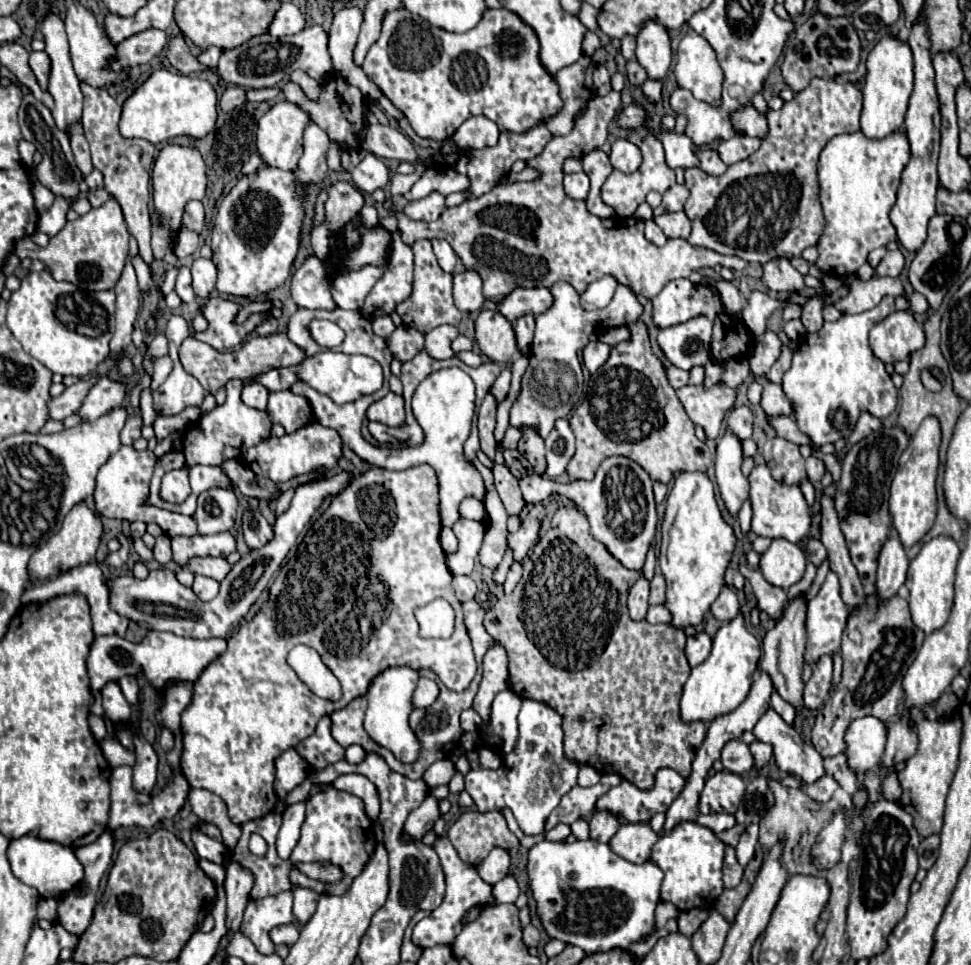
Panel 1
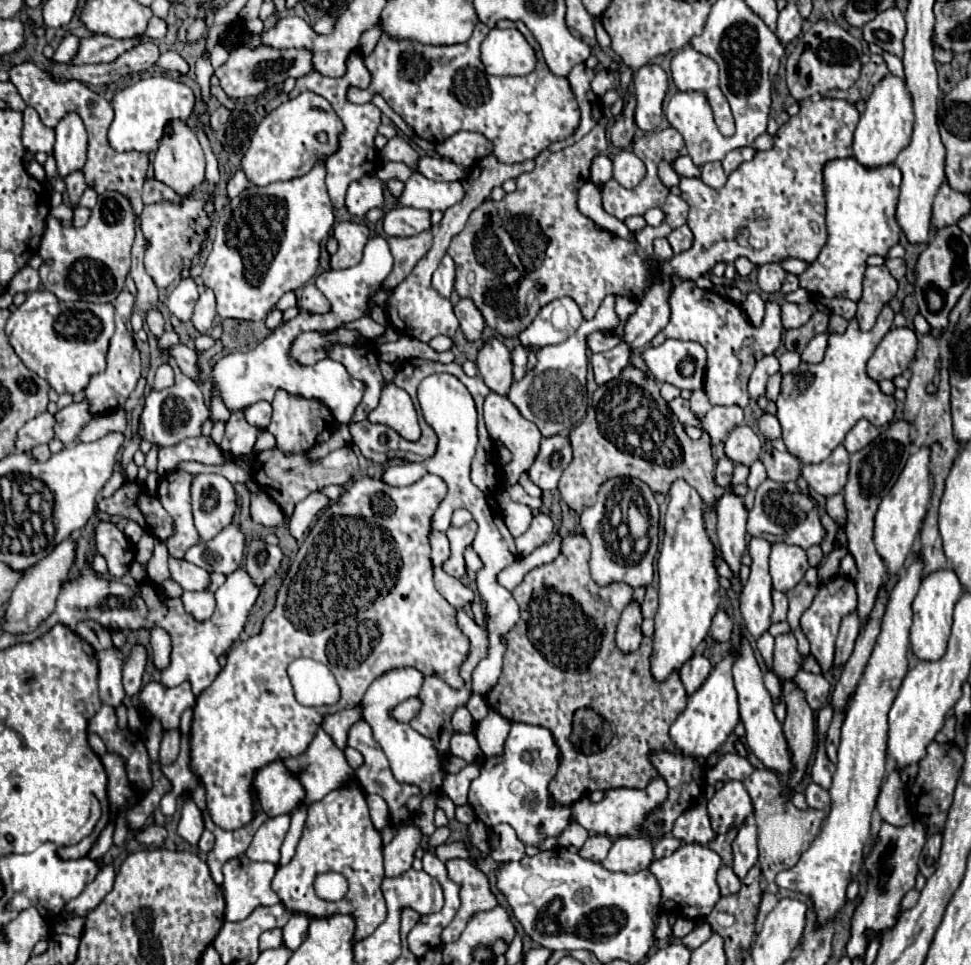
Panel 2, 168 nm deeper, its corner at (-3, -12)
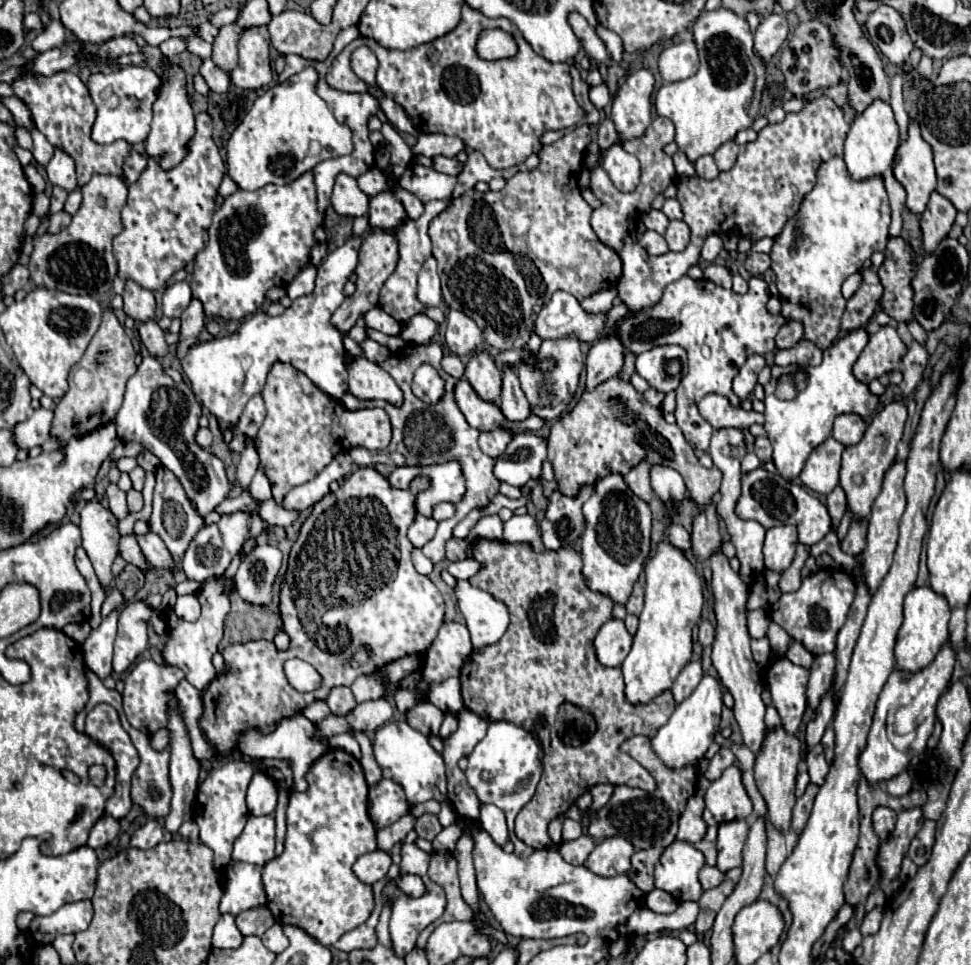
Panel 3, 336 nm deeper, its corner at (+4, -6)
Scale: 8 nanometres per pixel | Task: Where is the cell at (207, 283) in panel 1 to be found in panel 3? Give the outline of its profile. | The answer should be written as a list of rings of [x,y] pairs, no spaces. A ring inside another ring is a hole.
[[[194,297],[180,319],[182,319],[182,329],[180,329],[182,345],[178,349],[178,357],[184,357],[186,351],[198,341],[198,333],[202,331],[204,323],[206,323],[206,315],[204,315],[204,307],[202,307],[200,299]]]

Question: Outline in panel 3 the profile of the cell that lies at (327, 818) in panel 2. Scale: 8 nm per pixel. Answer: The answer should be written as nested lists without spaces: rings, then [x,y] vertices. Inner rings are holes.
[[[328,749],[328,753],[312,765],[306,779],[308,789],[304,793],[290,795],[284,853],[262,867],[262,883],[270,901],[268,909],[276,921],[282,925],[296,925],[308,931],[322,945],[332,947],[344,933],[360,927],[360,923],[364,923],[372,913],[372,885],[360,883],[352,871],[352,865],[360,855],[376,849],[376,827],[368,815],[368,785],[364,773],[352,755],[340,749]]]

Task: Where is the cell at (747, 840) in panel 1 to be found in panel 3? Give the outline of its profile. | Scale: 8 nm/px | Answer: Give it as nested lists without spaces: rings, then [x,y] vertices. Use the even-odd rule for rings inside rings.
[[[728,821],[718,827],[718,869],[726,873],[728,869],[740,867],[744,839],[748,835],[746,821]]]

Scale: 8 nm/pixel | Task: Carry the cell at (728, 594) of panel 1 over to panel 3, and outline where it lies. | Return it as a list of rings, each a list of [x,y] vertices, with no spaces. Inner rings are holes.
[[[704,619],[704,621],[700,623],[698,641],[706,647],[706,645],[712,645],[712,643],[714,643],[714,637],[716,637],[716,629],[714,629],[714,625],[712,625],[708,619]]]

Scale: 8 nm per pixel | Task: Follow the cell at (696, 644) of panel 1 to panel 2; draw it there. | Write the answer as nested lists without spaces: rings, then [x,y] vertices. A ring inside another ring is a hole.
[[[695,653],[683,665],[679,675],[681,675],[681,683],[683,683],[685,691],[687,691],[687,695],[693,695],[705,683],[705,679],[709,677],[709,671],[711,671],[711,663],[701,653]]]

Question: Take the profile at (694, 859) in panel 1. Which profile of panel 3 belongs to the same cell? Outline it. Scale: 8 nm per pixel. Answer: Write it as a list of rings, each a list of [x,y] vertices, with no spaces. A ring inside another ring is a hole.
[[[674,841],[654,867],[654,887],[670,893],[678,903],[698,901],[704,893],[698,881],[698,871],[704,863],[704,853],[692,843]]]

